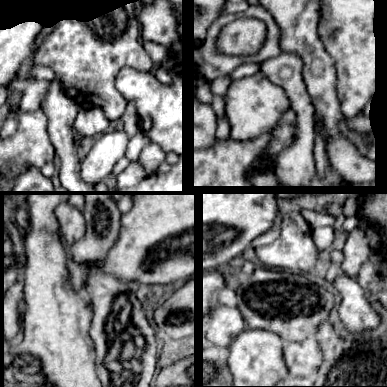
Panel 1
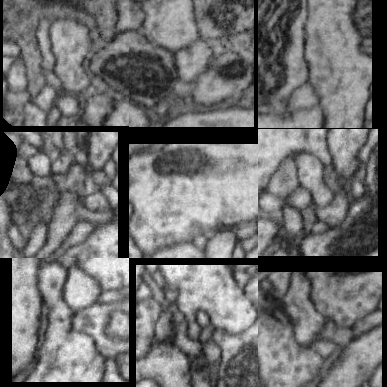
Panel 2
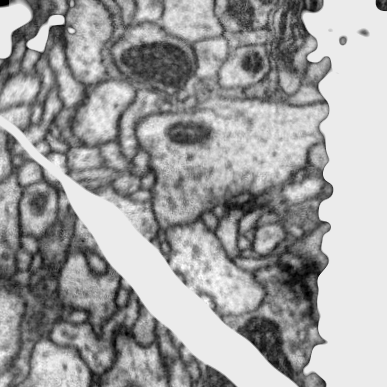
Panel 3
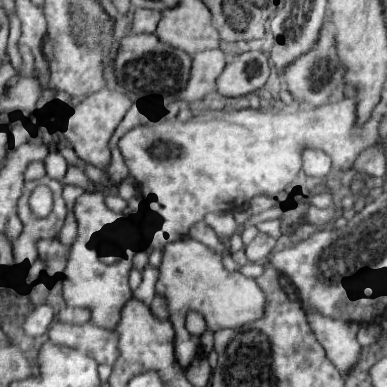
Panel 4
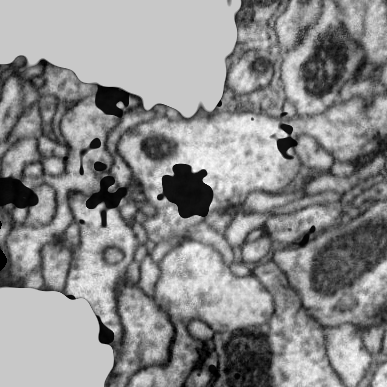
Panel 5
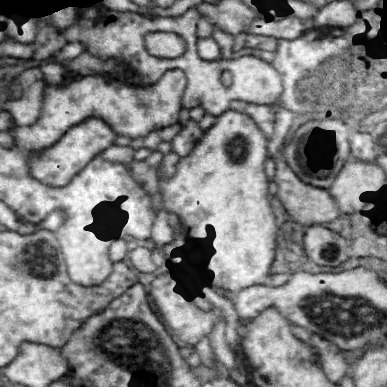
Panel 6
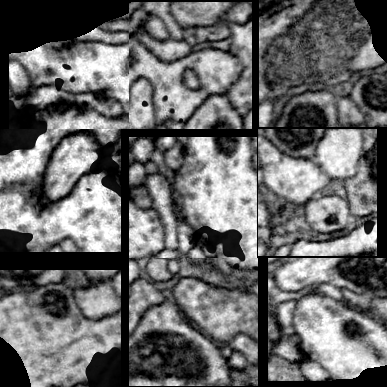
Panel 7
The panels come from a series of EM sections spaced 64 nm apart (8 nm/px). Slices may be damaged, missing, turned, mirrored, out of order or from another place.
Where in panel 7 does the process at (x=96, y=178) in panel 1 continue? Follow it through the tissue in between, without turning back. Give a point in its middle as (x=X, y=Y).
(x=156, y=268)

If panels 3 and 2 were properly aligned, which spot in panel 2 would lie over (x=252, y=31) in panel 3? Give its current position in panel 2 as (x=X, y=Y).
(x=241, y=38)

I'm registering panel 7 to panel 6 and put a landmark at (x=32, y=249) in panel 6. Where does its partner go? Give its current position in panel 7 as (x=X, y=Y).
(x=43, y=298)

